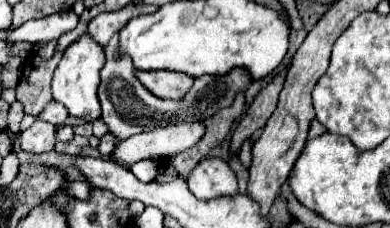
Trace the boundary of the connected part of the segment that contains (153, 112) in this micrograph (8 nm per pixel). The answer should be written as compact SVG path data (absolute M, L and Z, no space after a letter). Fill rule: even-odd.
M118 35L112 37L112 41L108 41L108 45L104 47L106 53L106 63L100 71L100 103L102 103L102 121L108 125L110 133L116 139L128 139L132 135L144 133L148 129L156 129L164 123L180 123L180 121L202 121L212 117L216 111L232 105L234 95L238 91L246 91L248 85L252 83L250 75L244 69L232 69L228 75L224 77L210 77L210 75L202 75L198 79L194 79L192 89L184 95L184 99L180 101L172 101L172 99L160 99L156 95L152 95L134 75L134 65L132 61L128 61L128 57L116 57L116 41Z

